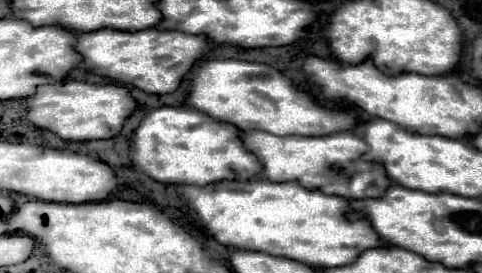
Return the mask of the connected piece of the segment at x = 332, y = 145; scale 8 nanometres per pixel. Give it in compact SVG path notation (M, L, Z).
M248 131L244 133L244 145L262 161L262 175L270 181L296 181L306 189L322 191L326 195L340 195L346 199L382 197L392 185L382 167L362 159L366 143L362 143L362 137L352 131L322 137L278 137L264 131Z

